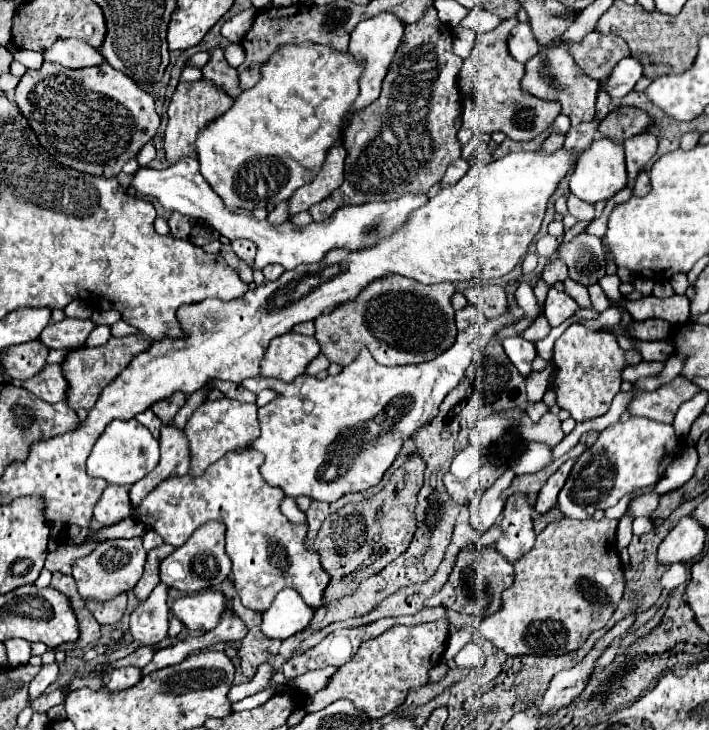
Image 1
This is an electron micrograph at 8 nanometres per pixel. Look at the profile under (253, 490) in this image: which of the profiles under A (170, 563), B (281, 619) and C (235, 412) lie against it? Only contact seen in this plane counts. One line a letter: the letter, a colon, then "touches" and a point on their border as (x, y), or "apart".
A: touches (224, 540)
B: touches (299, 594)
C: touches (219, 458)

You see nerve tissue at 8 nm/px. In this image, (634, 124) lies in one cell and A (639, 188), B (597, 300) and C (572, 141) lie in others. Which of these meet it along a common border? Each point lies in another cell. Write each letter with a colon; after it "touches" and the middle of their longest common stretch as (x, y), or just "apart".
A: apart
B: apart
C: touches (597, 127)

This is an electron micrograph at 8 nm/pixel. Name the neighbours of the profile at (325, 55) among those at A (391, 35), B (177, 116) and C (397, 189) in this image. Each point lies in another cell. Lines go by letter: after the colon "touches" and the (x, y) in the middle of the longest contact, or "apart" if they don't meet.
A: touches (359, 77)
B: touches (207, 125)
C: touches (342, 133)

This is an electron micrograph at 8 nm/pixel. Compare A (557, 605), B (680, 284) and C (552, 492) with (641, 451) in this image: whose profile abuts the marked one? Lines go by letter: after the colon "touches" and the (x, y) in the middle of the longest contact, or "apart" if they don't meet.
A: touches (577, 518)
B: apart
C: touches (565, 483)

